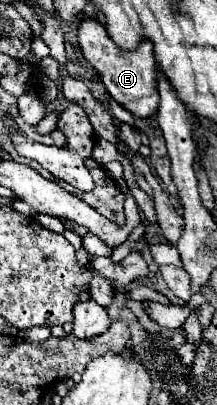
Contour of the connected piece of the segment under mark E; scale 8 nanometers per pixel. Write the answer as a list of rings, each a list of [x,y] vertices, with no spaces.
[[[95,18],[81,20],[79,28],[77,28],[77,36],[79,36],[79,46],[83,50],[83,56],[99,72],[111,98],[115,102],[119,102],[121,106],[125,106],[135,116],[141,116],[141,118],[153,116],[159,106],[157,62],[155,62],[155,54],[153,54],[153,42],[141,40],[135,50],[121,50],[107,34],[107,28]]]

